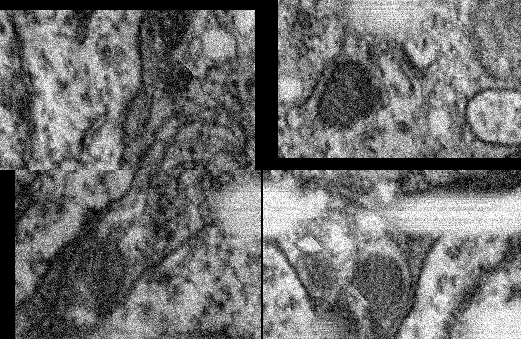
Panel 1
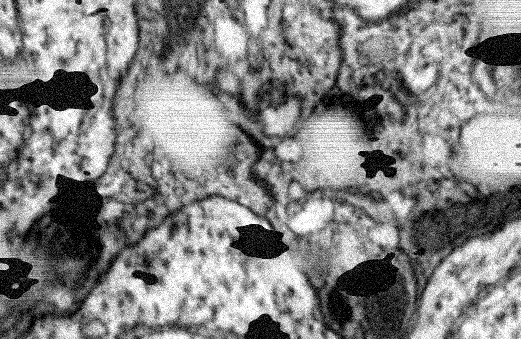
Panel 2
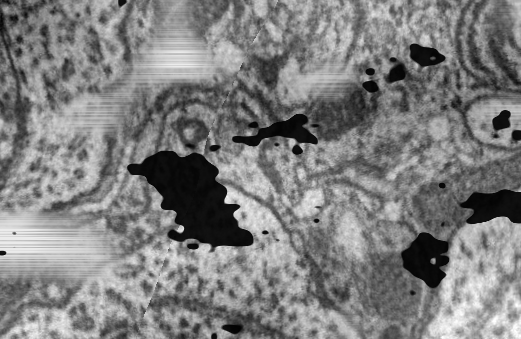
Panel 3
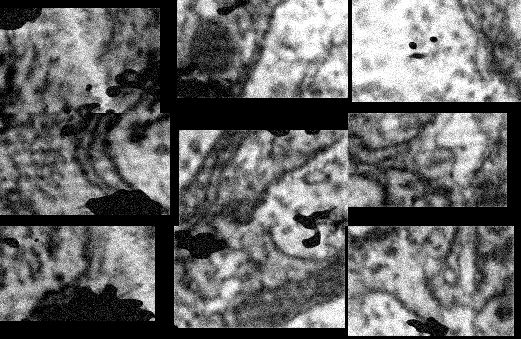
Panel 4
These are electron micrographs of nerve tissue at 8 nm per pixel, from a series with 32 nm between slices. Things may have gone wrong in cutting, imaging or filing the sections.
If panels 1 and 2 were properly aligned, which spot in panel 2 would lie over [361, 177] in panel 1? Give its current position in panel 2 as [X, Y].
[372, 190]

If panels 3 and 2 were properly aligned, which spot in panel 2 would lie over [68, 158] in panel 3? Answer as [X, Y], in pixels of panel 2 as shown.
[74, 145]

